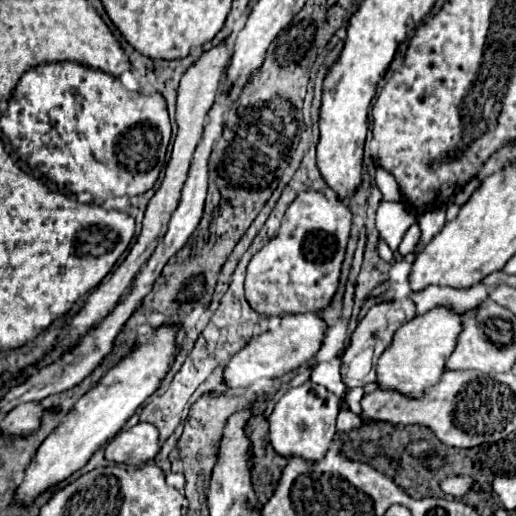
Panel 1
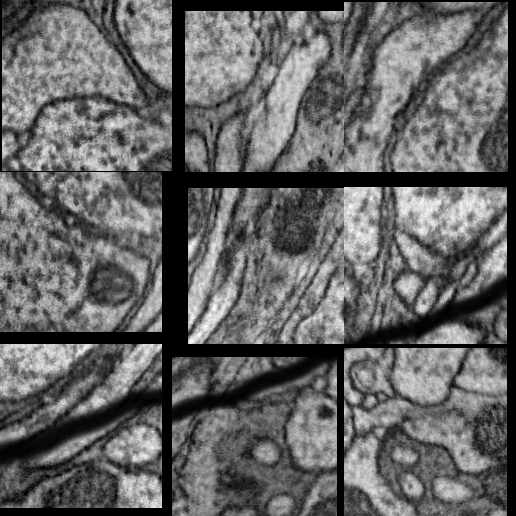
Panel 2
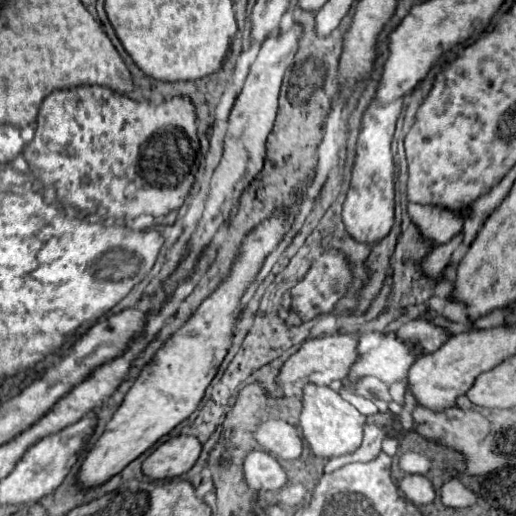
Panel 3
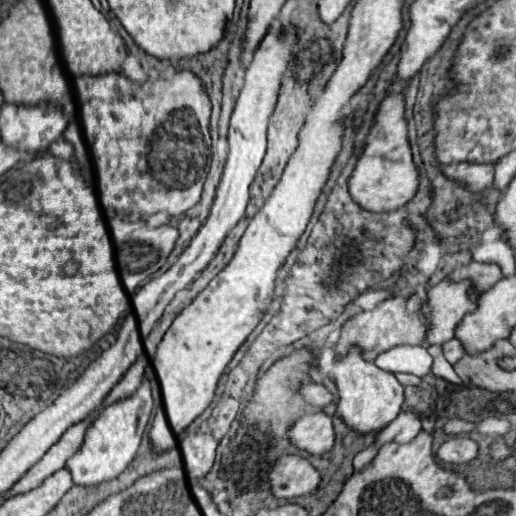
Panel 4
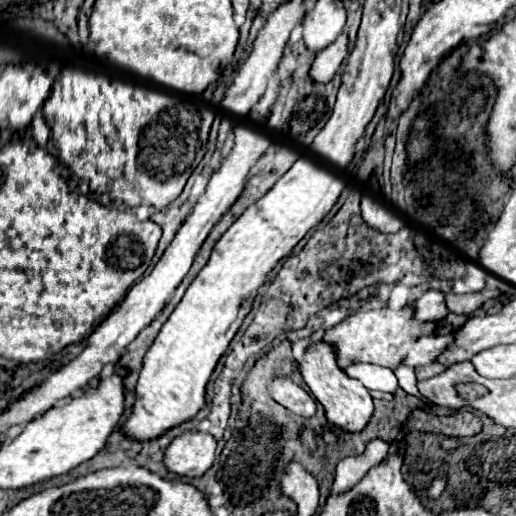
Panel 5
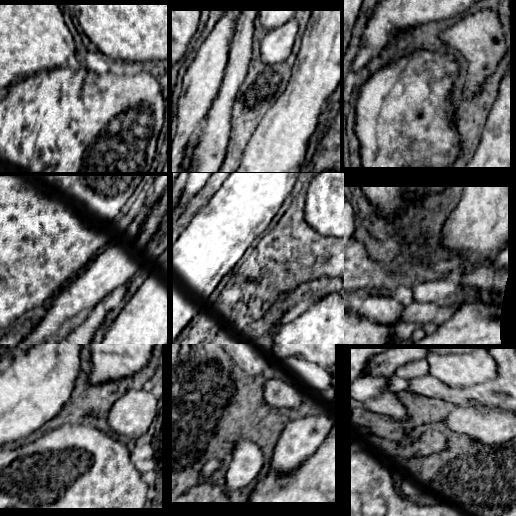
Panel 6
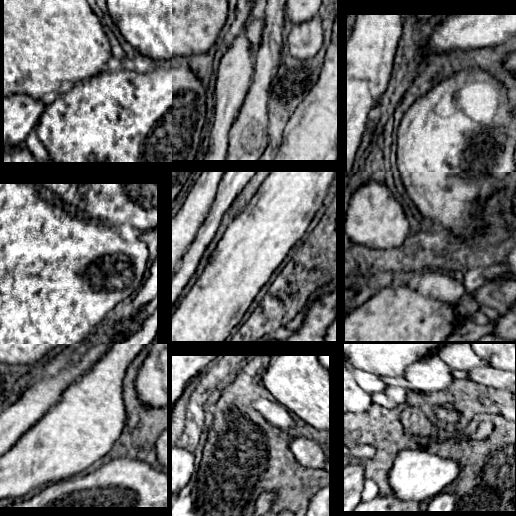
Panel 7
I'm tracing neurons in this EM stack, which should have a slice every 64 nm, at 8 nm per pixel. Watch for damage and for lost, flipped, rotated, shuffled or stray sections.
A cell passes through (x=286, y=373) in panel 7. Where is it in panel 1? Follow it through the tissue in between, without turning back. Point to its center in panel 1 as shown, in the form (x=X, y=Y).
(x=304, y=422)

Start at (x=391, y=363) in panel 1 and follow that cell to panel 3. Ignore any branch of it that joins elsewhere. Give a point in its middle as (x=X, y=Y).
(x=436, y=382)

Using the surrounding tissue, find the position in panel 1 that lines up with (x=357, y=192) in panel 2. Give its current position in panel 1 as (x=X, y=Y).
(x=342, y=131)

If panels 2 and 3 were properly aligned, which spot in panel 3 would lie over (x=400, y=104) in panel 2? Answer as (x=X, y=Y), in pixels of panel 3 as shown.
(x=408, y=89)

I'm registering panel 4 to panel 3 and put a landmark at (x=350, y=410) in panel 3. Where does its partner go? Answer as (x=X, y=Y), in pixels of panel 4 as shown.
(x=389, y=387)

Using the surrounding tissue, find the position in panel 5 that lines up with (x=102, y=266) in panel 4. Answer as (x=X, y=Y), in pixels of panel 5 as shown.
(x=73, y=272)

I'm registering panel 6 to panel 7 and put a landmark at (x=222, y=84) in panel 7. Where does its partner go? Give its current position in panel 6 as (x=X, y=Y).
(x=187, y=96)

